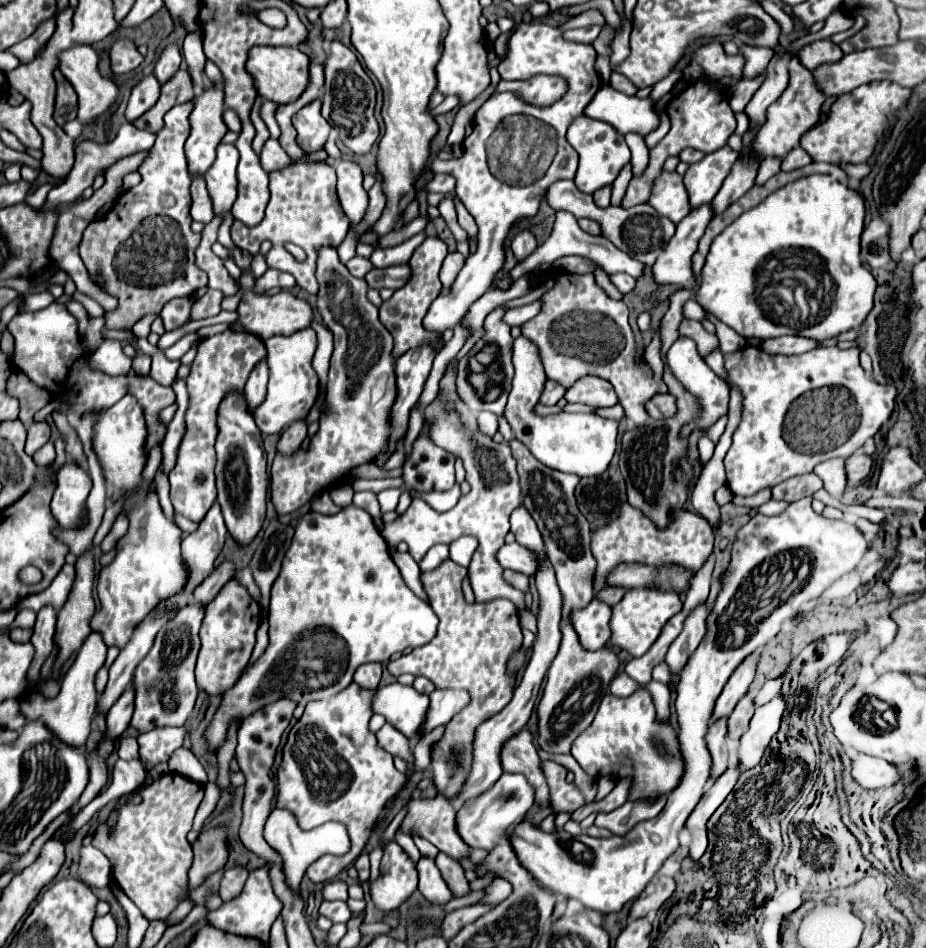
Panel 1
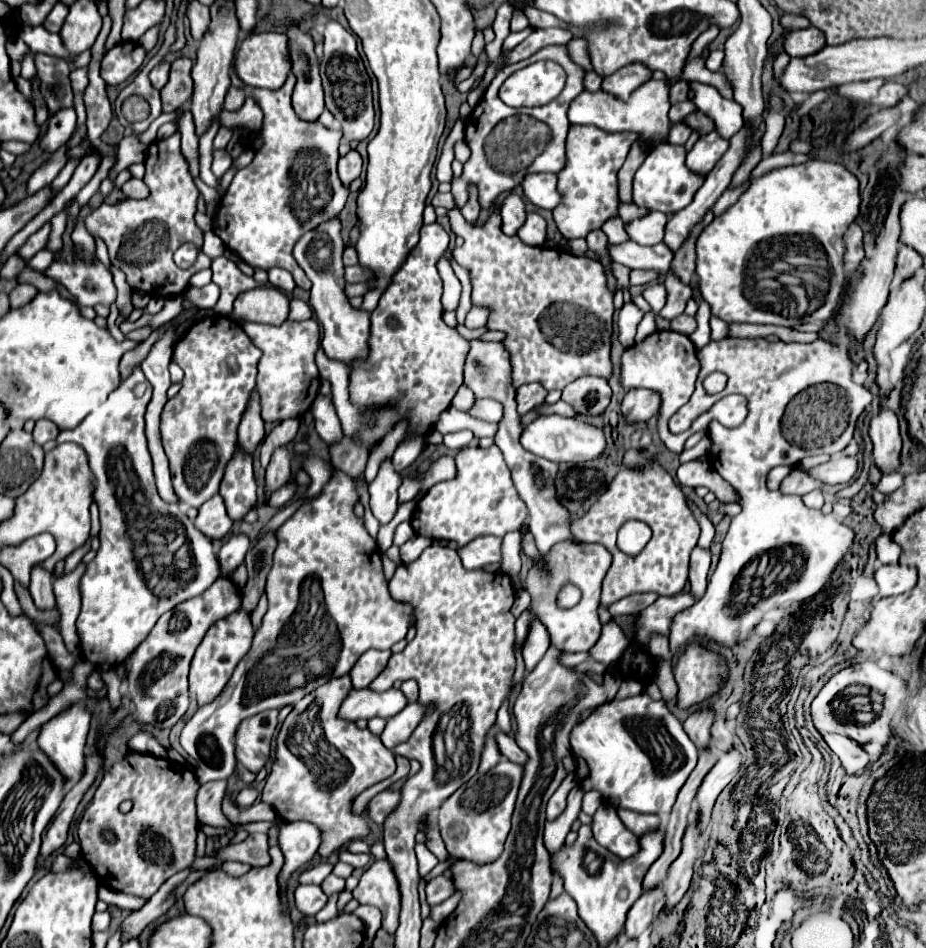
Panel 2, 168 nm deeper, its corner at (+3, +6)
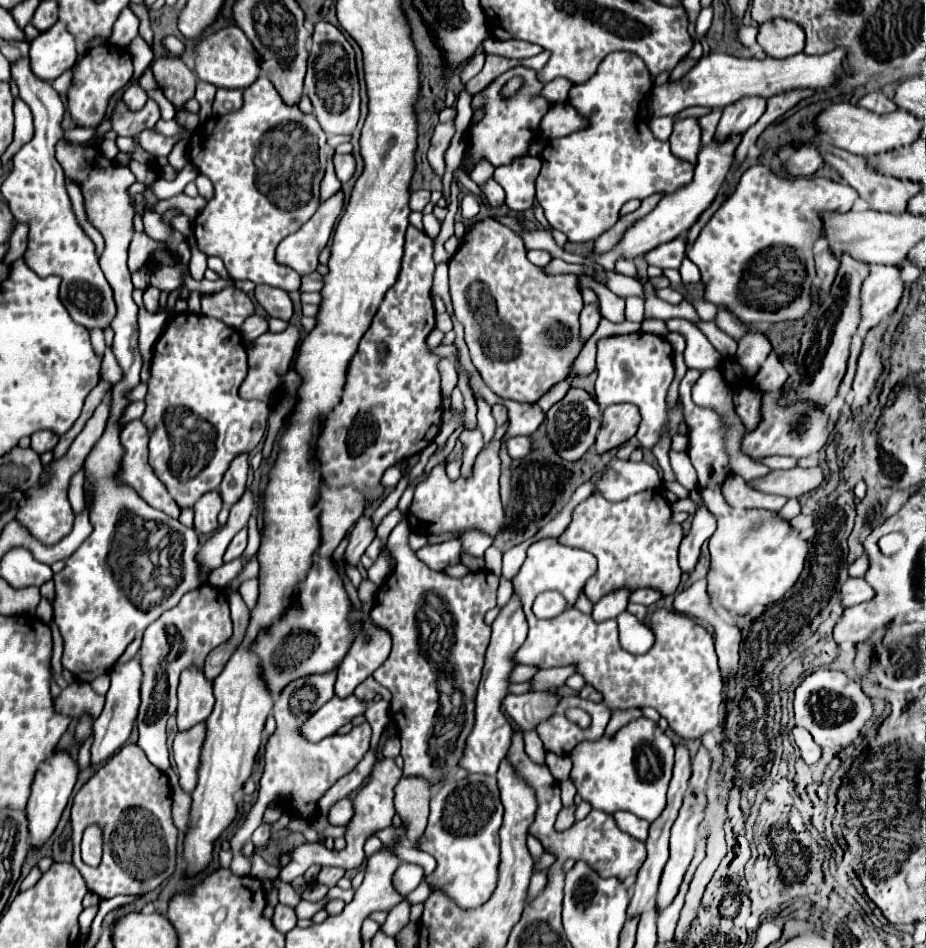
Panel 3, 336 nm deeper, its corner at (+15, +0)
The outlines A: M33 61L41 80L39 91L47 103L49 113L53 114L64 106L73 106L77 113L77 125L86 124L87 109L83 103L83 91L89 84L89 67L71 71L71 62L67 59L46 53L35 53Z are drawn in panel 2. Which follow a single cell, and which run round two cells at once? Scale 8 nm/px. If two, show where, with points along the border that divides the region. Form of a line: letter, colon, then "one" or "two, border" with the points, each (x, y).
A: two, border (71, 71), (68, 74), (68, 79), (73, 93), (73, 105)

